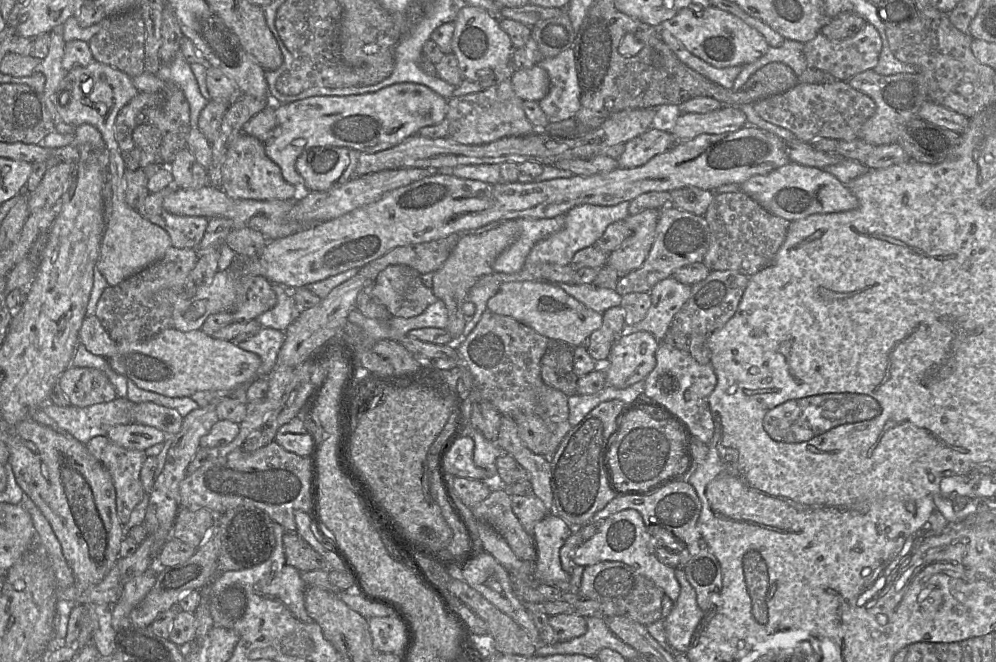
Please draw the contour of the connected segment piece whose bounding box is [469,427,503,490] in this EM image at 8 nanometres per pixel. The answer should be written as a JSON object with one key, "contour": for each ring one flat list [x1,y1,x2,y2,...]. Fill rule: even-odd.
{"contour":[[470,427,469,435,474,441,473,461,486,472,482,480,491,490,503,487,499,482,496,460,503,453,497,442,491,442,483,434]]}

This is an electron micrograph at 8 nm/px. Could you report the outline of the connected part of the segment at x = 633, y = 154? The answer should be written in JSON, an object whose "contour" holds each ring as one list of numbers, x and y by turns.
{"contour":[[650,128,643,134,625,143,624,153,617,159,618,168,636,168,654,156,665,152,676,143,671,132]]}

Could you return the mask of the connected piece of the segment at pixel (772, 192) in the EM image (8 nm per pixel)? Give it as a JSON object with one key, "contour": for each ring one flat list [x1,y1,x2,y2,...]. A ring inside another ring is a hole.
{"contour":[[789,162,766,175,754,175,741,185,742,192,771,213,788,221,802,219,817,213,852,211,859,206,857,197,848,185,840,182,825,169,795,162]]}

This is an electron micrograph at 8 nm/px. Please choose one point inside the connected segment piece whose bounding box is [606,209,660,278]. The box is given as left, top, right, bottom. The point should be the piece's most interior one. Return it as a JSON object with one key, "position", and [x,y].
{"position":[630,255]}

